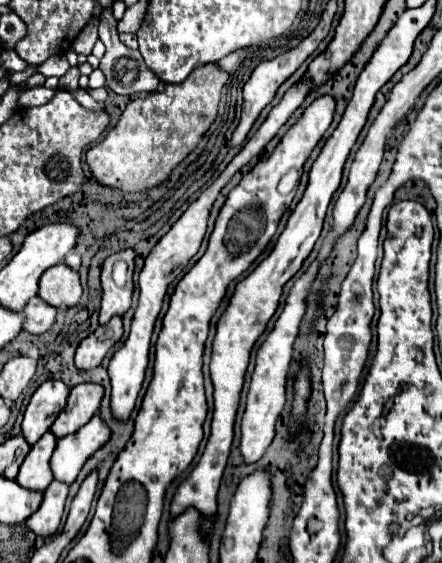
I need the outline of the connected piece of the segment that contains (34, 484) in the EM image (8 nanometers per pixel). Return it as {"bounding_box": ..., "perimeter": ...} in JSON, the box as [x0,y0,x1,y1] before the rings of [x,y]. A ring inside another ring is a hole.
{"bounding_box":[16,432,56,492],"perimeter":[[[46,432],[30,450],[26,460],[20,466],[16,482],[22,484],[24,488],[42,492],[50,486],[54,480],[52,470],[50,470],[50,456],[56,448],[56,436],[52,432]]]}

